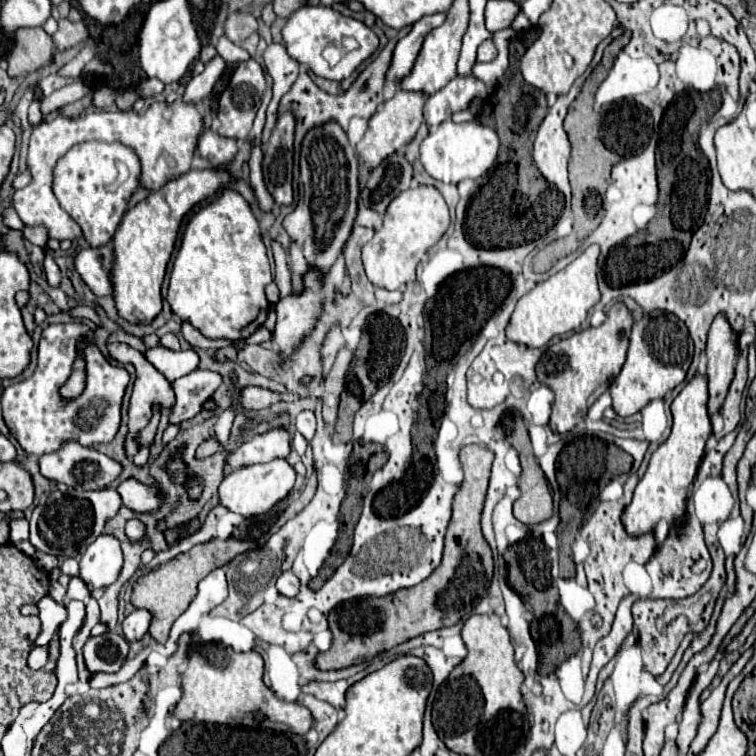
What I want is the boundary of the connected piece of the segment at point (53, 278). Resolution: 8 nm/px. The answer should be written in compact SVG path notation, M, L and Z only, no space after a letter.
M47 256L47 274L45 276L47 276L47 282L51 286L59 286L61 274L59 274L59 268L57 268L57 264L55 264L55 260L51 256Z

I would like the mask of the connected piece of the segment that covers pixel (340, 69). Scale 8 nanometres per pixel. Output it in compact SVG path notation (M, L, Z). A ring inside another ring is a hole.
M303 6L303 8L299 8L297 12L293 12L293 14L287 18L287 24L283 26L283 32L281 32L281 34L283 34L283 46L285 46L287 54L289 54L293 60L297 60L299 64L305 64L315 76L321 76L321 78L327 78L327 80L343 80L343 78L349 78L351 72L353 72L365 58L369 58L369 56L377 50L377 46L379 46L379 38L377 38L377 34L375 34L371 28L367 28L363 22L359 22L359 20L355 20L355 18L343 16L341 12L337 12L337 10L329 8L329 6ZM343 36L355 38L355 40L359 42L359 48L353 50L353 52L349 52L335 68L331 68L331 66L323 60L321 52L323 52L323 48L325 48L329 42L341 40Z

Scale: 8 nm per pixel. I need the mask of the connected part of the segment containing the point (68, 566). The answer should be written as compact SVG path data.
M67 558L59 568L55 568L55 570L51 572L51 578L53 578L53 580L57 580L57 578L59 578L59 574L77 576L77 574L79 574L79 562L77 562L75 558Z

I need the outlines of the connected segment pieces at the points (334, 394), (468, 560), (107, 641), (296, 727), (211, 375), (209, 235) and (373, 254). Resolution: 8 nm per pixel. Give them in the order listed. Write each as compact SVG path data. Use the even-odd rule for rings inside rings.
M341 348L337 352L337 358L335 358L335 364L331 368L331 372L327 374L325 378L325 384L323 384L323 418L327 424L333 424L335 418L337 418L337 408L339 408L339 394L343 392L343 384L345 384L345 374L347 374L347 368L349 368L349 362L351 362L351 350L349 348Z
M463 446L459 452L459 460L465 472L465 480L461 482L455 498L453 498L453 514L447 526L447 534L445 534L445 550L443 550L443 560L441 566L437 566L437 570L433 570L429 574L429 578L425 578L421 584L413 586L413 588L405 588L405 590L397 590L391 596L383 596L383 598L361 598L361 600L351 600L341 604L343 612L337 612L337 616L329 616L329 630L333 632L333 644L327 652L317 654L315 658L315 666L319 670L339 670L339 668L347 668L365 660L371 660L377 652L383 650L391 650L397 644L403 644L419 634L431 632L431 630L439 630L445 626L453 626L457 624L463 616L471 614L473 608L479 604L479 600L487 594L487 582L493 576L493 556L491 556L491 548L487 546L483 534L481 534L481 510L483 510L483 500L485 500L485 492L487 492L487 482L489 482L489 470L491 470L491 462L493 462L493 454L483 448L483 446Z
M111 632L89 638L83 648L85 666L89 672L117 672L127 658L127 648L127 640Z
M219 642L201 644L189 656L187 668L183 672L183 698L173 710L179 720L195 720L203 724L227 724L245 728L269 728L277 732L307 734L313 716L305 706L297 702L279 700L263 684L263 660L259 652L239 654Z
M193 370L187 376L173 382L173 390L177 396L177 402L173 406L171 424L181 424L189 418L193 418L201 406L213 396L213 392L221 386L223 378L217 372L211 370Z
M227 188L187 222L173 260L167 302L173 314L183 322L191 322L207 338L245 340L263 326L267 318L269 302L265 298L265 286L271 280L259 222L247 200Z
M417 186L401 192L387 208L383 226L363 246L363 266L367 278L381 288L397 290L407 282L415 280L415 268L421 256L439 242L449 228L449 208L435 186Z

